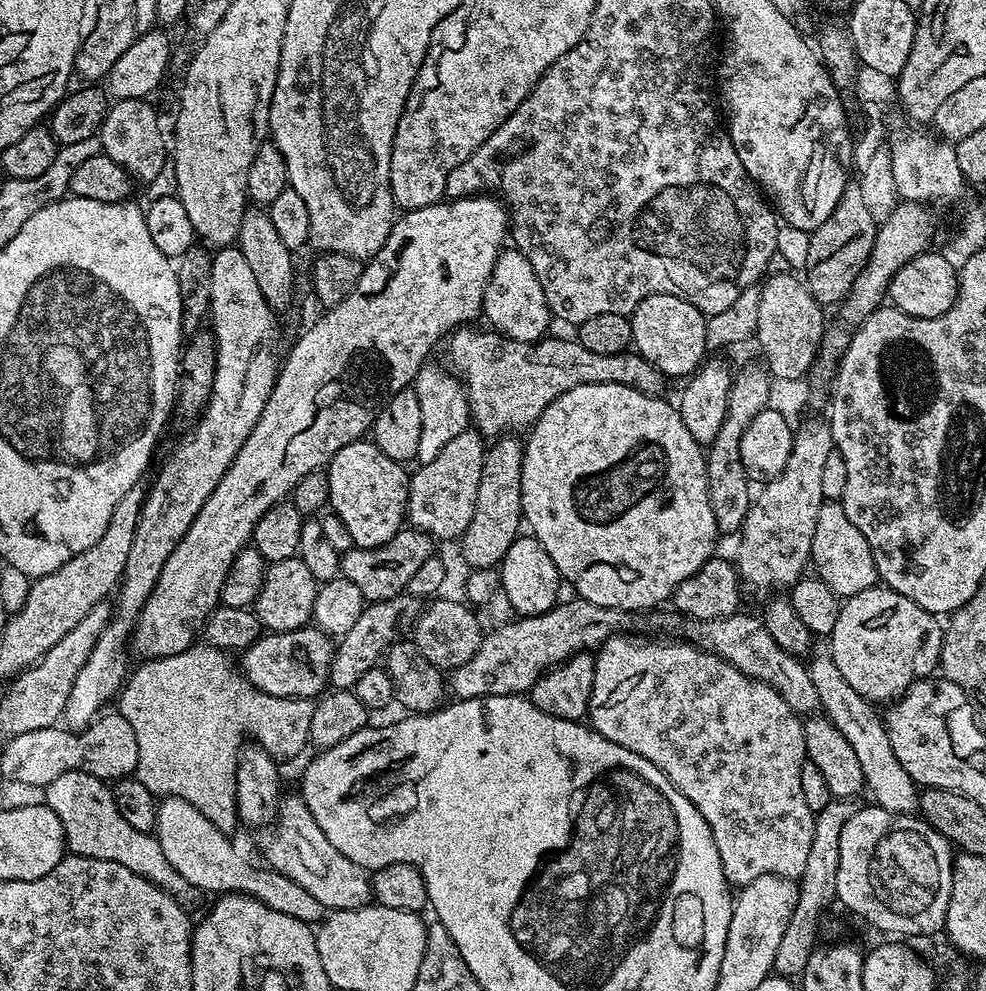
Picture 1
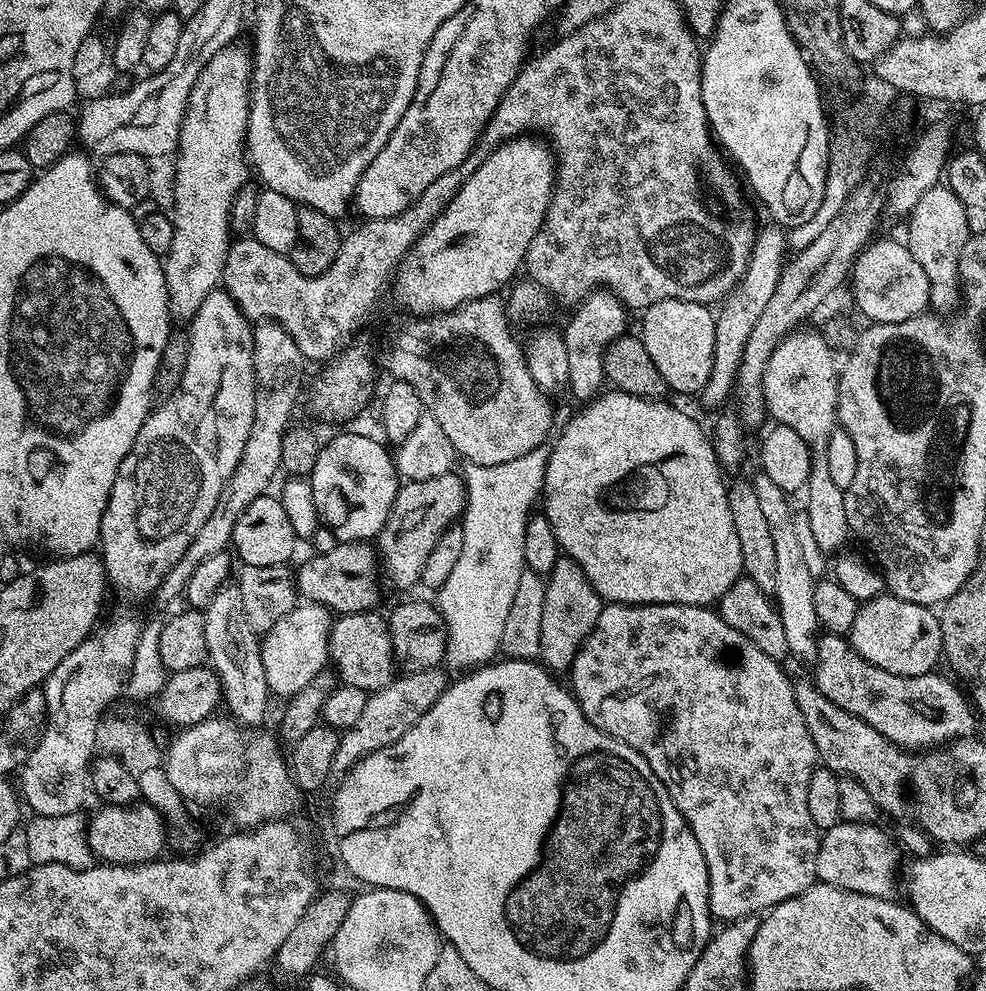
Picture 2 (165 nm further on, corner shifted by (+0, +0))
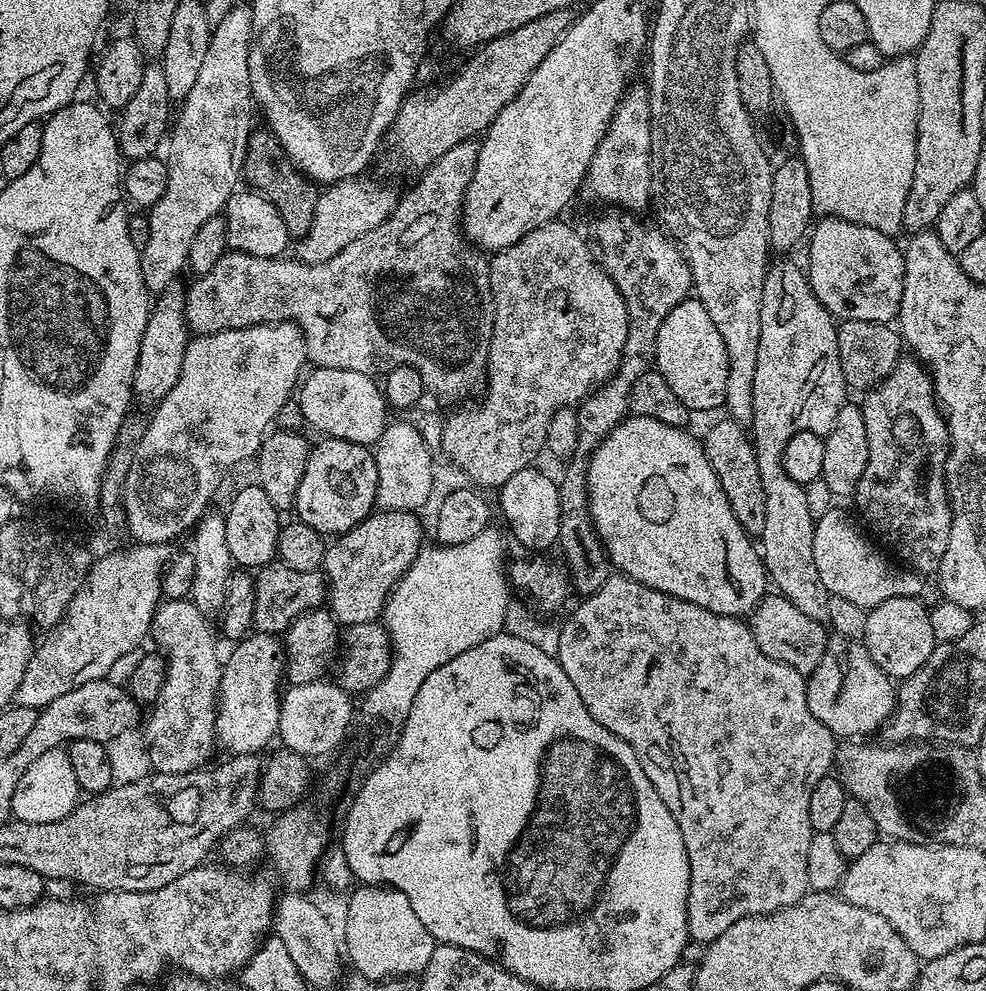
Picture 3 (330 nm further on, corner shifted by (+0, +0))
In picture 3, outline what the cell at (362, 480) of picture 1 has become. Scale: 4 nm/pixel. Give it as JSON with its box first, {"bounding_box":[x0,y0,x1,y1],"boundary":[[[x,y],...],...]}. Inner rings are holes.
{"bounding_box":[294,439,378,538],"boundary":[[[321,439],[321,444],[311,449],[306,462],[306,474],[302,474],[302,482],[298,485],[298,494],[294,505],[295,515],[306,526],[314,526],[325,537],[335,538],[341,532],[349,532],[358,526],[365,518],[371,516],[376,508],[376,495],[378,494],[378,466],[371,447],[364,447],[354,442]]]}

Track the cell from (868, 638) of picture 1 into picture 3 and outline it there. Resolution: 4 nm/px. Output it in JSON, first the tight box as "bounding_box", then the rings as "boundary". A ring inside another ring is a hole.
{"bounding_box":[862,596,938,678],"boundary":[[[914,596],[890,598],[878,606],[867,609],[866,630],[862,643],[874,658],[876,665],[893,678],[903,678],[914,674],[930,658],[938,641],[930,627],[930,614],[923,599]]]}

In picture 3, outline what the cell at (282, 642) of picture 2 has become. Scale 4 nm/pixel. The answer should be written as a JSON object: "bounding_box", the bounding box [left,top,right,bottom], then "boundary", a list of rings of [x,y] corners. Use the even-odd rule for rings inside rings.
{"bounding_box":[216,634,286,756],"boundary":[[[249,634],[233,648],[236,649],[229,656],[227,653],[222,664],[220,699],[216,706],[216,738],[219,747],[225,748],[225,753],[234,756],[241,756],[247,752],[260,754],[271,740],[277,739],[280,731],[280,680],[282,684],[286,676],[284,645],[281,637],[276,634]]]}

